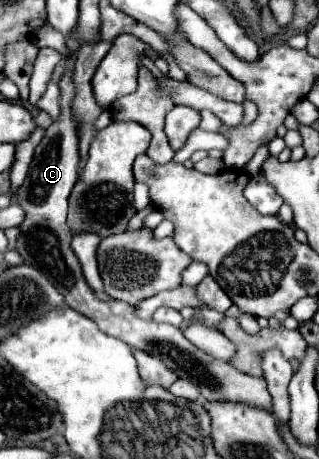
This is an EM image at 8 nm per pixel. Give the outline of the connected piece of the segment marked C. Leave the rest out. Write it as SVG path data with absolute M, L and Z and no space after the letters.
M74 57L66 59L66 75L60 81L62 89L62 115L56 123L52 123L46 129L44 139L36 147L34 161L30 163L28 177L24 185L18 191L18 205L26 211L26 219L20 225L20 237L16 243L16 251L22 255L24 263L38 267L42 273L46 273L48 281L56 287L62 289L60 293L64 295L64 301L68 307L80 311L88 319L96 321L100 331L104 331L110 337L116 337L130 347L142 349L152 357L162 359L178 377L188 379L196 383L198 387L204 385L204 399L206 401L240 401L248 405L258 405L262 409L272 407L272 397L266 389L266 381L260 377L246 375L242 371L236 371L226 361L214 359L206 355L204 351L196 349L188 339L184 339L182 329L172 327L168 323L156 323L156 321L146 321L146 319L136 319L134 307L124 303L124 301L114 301L106 297L104 291L92 291L88 283L84 283L84 275L80 271L80 261L76 259L74 251L70 249L70 239L72 233L68 231L66 225L66 215L68 215L68 197L70 191L76 183L78 175L78 135L76 135L76 123L70 115L70 99L72 99L72 65Z

